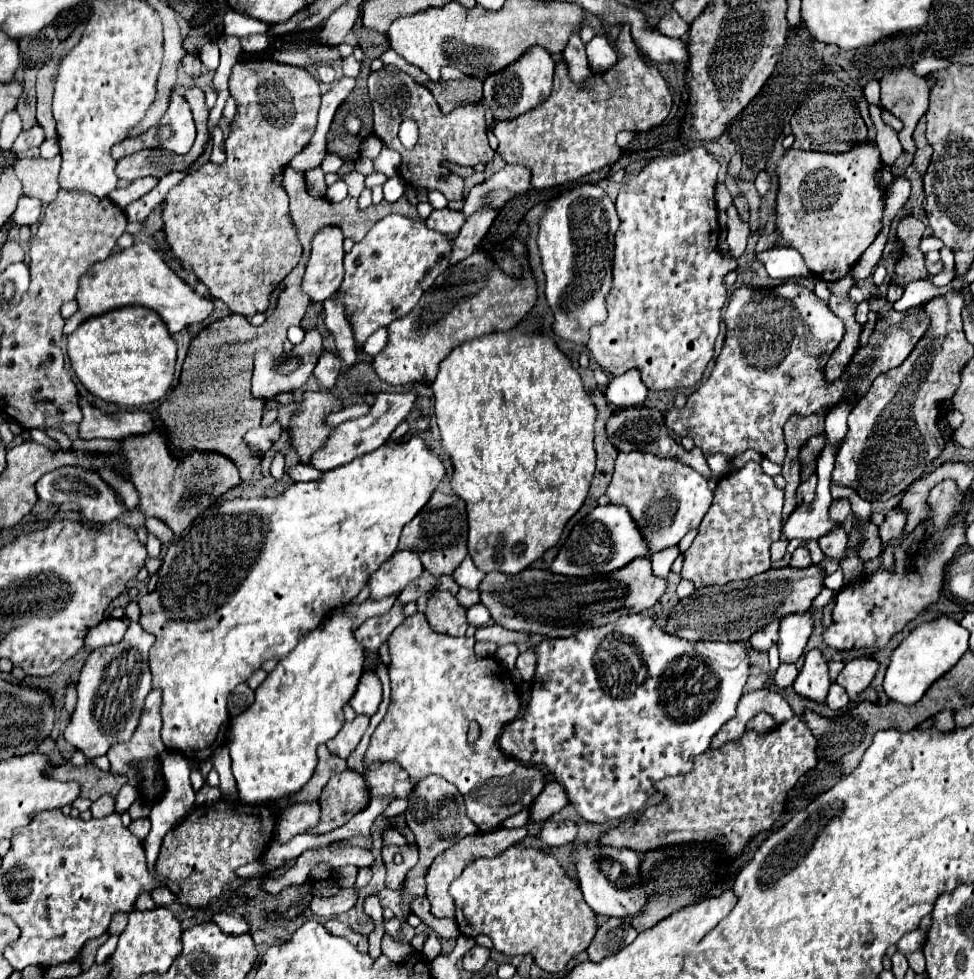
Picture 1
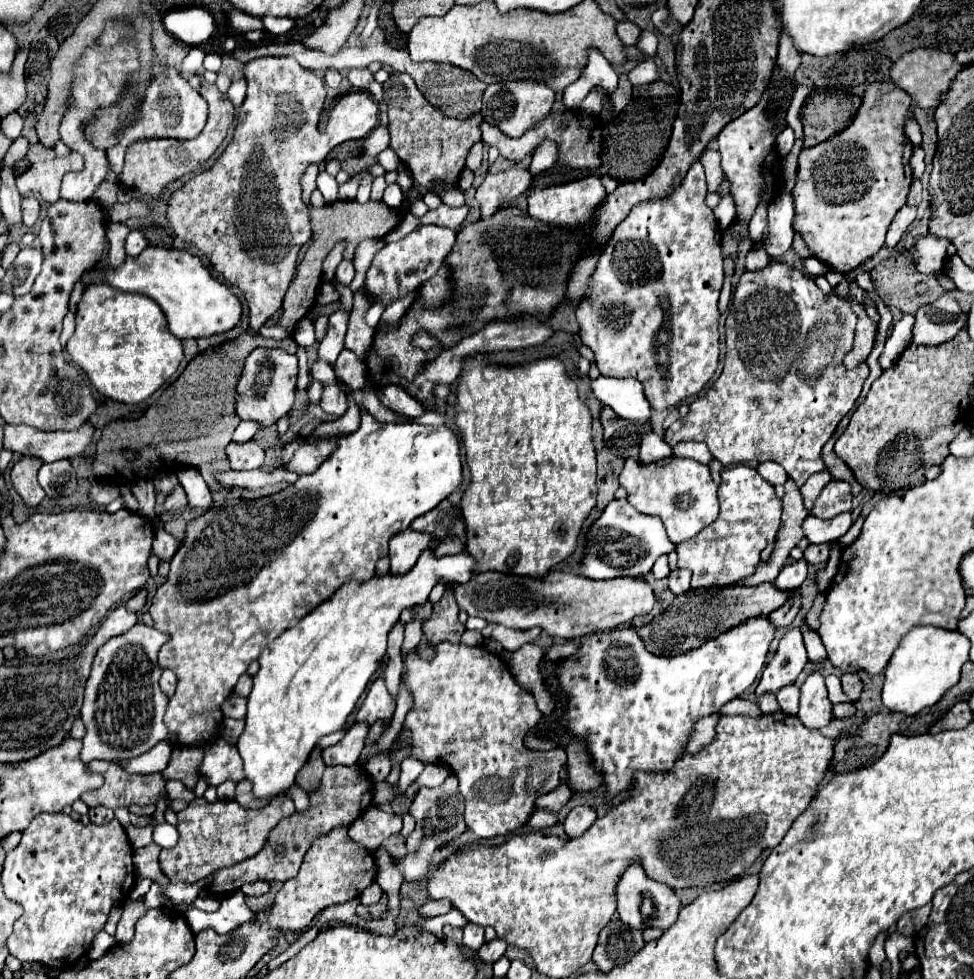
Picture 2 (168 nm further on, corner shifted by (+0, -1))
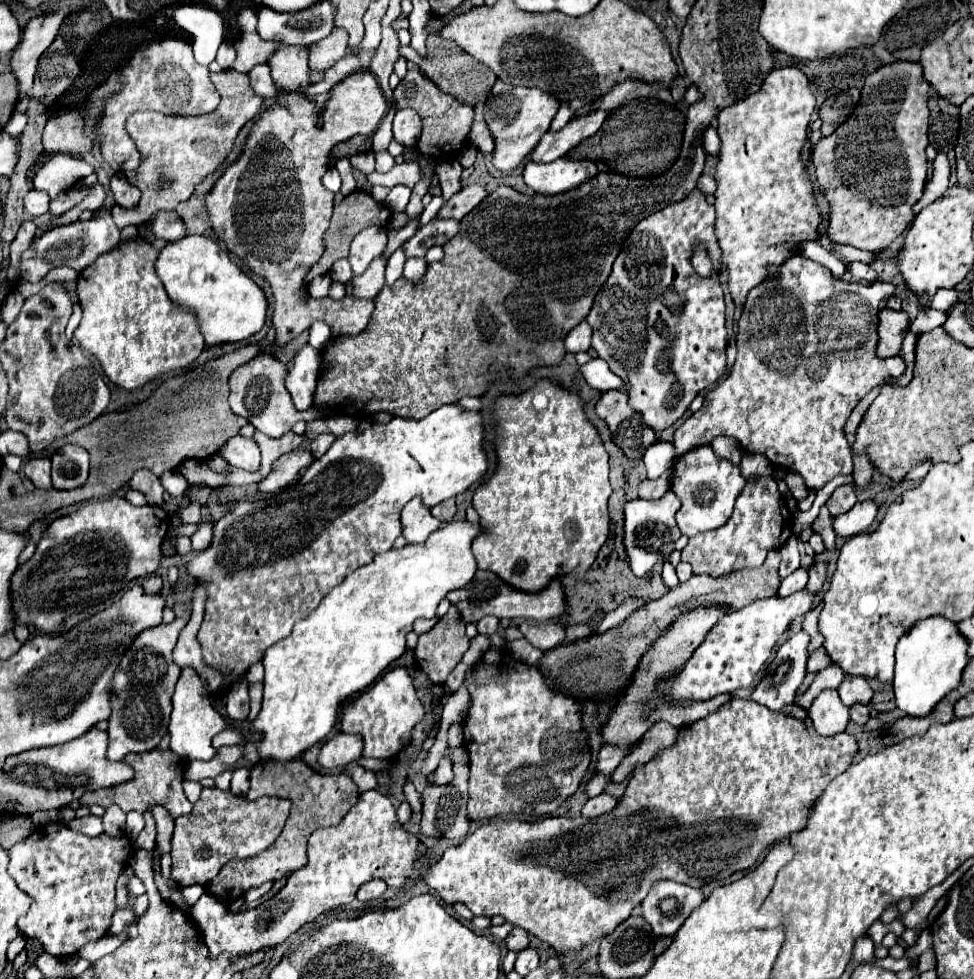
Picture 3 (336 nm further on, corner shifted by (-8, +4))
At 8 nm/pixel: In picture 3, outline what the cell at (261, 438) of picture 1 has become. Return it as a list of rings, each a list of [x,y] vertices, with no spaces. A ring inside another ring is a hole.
[[[237,435],[221,447],[219,453],[237,468],[243,468],[249,472],[255,472],[259,468],[261,453],[253,439]]]

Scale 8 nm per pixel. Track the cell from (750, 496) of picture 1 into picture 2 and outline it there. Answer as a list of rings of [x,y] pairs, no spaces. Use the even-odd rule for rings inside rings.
[[[747,465],[723,467],[719,503],[719,517],[675,549],[679,555],[679,567],[693,573],[691,589],[725,587],[755,573],[755,567],[761,561],[761,551],[767,543],[775,541],[781,525],[781,501],[775,497],[773,485]]]

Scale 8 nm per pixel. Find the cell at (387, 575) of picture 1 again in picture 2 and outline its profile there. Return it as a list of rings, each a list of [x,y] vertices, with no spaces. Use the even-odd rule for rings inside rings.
[[[403,529],[395,533],[389,541],[389,559],[391,559],[391,573],[407,573],[415,561],[419,559],[419,553],[427,549],[431,543],[429,533]]]

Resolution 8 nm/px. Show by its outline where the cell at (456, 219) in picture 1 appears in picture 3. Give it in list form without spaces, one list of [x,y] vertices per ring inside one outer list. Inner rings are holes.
[[[473,184],[473,186],[465,186],[461,192],[457,192],[453,198],[449,198],[443,208],[439,210],[439,218],[455,218],[461,220],[463,216],[467,216],[483,198],[487,196],[487,192]]]

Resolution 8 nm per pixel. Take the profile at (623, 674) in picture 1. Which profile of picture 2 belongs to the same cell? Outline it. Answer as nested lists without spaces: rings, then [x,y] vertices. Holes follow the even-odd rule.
[[[769,615],[751,617],[719,637],[703,643],[699,649],[675,657],[657,657],[647,653],[647,649],[643,649],[643,641],[639,641],[637,629],[581,637],[581,649],[573,657],[565,659],[559,669],[559,683],[569,693],[571,701],[561,727],[553,727],[549,735],[571,733],[575,737],[583,737],[589,745],[593,765],[605,775],[609,795],[615,797],[619,793],[629,793],[635,771],[671,769],[673,763],[683,755],[685,743],[693,731],[693,723],[699,717],[717,713],[725,703],[739,697],[739,693],[753,685],[757,673],[763,669],[773,637],[775,625],[771,623]]]

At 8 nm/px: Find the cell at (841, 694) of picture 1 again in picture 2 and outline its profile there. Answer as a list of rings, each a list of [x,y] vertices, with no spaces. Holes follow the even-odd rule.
[[[839,703],[833,707],[833,717],[835,719],[845,719],[845,717],[853,717],[855,715],[855,705],[853,703]]]

